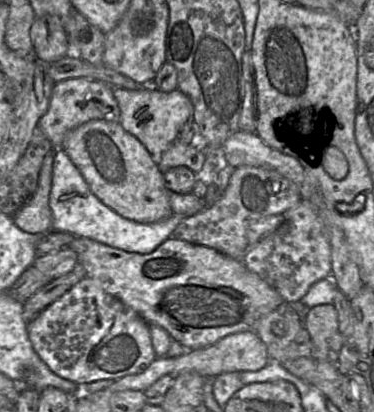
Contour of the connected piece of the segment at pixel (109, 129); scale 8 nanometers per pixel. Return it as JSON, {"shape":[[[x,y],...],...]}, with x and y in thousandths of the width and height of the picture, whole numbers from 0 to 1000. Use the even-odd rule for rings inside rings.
{"shape":[[[243,291],[187,318],[160,357],[174,364],[222,425],[243,464],[273,493],[332,529],[369,541],[433,536],[463,519],[455,500],[457,466],[441,449],[439,422],[388,354],[332,316],[318,296]]]}

